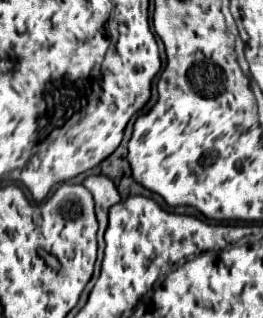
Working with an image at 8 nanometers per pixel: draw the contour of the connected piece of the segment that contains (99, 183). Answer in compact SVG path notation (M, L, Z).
M88 175L84 179L84 187L90 189L90 193L94 195L100 231L104 231L108 225L108 209L120 201L118 189L106 175Z

